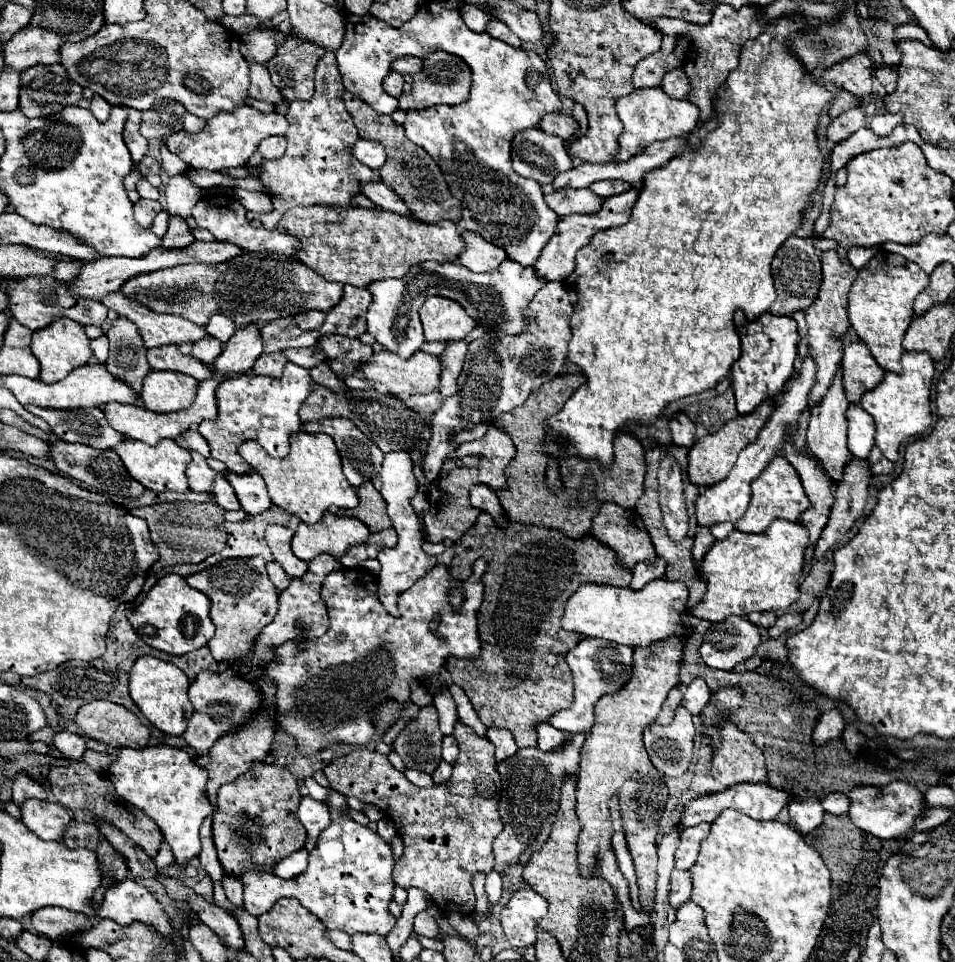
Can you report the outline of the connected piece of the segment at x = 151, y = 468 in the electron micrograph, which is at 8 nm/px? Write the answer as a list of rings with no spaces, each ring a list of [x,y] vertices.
[[[126,440],[118,444],[116,454],[122,458],[126,470],[132,478],[136,478],[144,488],[164,492],[188,492],[188,478],[186,478],[186,466],[190,464],[190,452],[182,446],[178,446],[174,440],[160,440],[156,446],[150,446],[140,440]]]

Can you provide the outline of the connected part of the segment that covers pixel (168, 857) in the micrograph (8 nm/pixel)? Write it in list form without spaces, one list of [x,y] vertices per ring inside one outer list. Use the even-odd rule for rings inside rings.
[[[162,842],[162,848],[160,848],[158,856],[154,858],[154,864],[158,866],[158,870],[162,870],[162,868],[168,868],[168,866],[170,866],[172,862],[174,862],[174,856],[172,856],[172,850],[168,848],[168,844],[166,844],[166,842]]]

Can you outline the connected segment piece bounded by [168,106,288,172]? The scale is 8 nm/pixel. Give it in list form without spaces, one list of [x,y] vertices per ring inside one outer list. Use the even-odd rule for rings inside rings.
[[[240,106],[232,114],[218,114],[206,122],[204,130],[198,134],[176,132],[168,138],[168,148],[178,158],[188,162],[190,168],[204,168],[212,172],[224,172],[228,168],[240,168],[248,162],[248,158],[256,152],[258,144],[268,136],[284,136],[288,130],[288,122],[282,114],[262,114],[256,108]]]

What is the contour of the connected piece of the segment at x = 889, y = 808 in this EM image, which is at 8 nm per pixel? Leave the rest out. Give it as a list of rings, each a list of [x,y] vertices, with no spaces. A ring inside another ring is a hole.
[[[890,782],[886,786],[856,786],[850,794],[852,822],[880,840],[902,840],[914,834],[916,820],[924,814],[924,794],[908,782]]]

